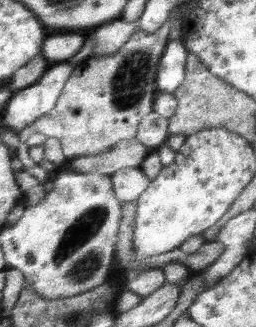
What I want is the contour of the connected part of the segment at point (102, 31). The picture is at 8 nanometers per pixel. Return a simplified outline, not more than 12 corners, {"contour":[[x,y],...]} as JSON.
{"contour":[[123,19],[100,26],[92,57],[111,57],[138,29]]}

